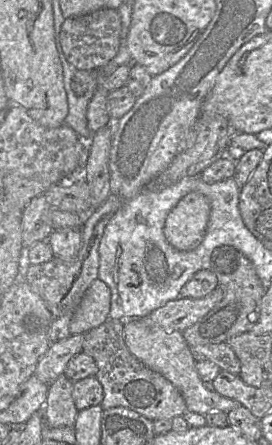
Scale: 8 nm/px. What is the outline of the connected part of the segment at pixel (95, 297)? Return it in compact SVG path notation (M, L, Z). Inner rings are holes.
M99 278L85 292L70 321L71 335L85 334L108 320L111 291Z

